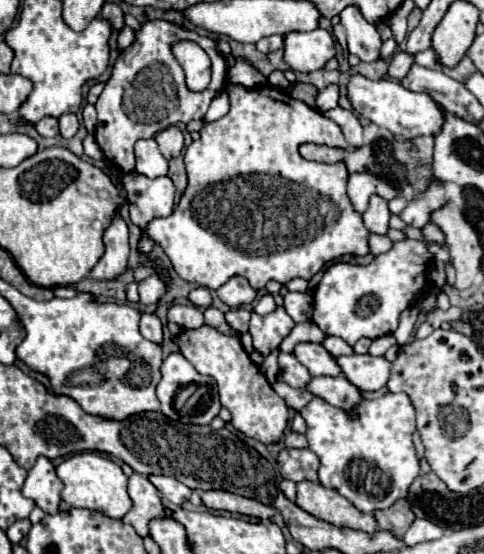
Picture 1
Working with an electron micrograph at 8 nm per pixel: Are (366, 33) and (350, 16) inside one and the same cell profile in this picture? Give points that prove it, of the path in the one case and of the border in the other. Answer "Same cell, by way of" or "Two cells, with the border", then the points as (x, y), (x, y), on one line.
Same cell, by way of (356, 28)

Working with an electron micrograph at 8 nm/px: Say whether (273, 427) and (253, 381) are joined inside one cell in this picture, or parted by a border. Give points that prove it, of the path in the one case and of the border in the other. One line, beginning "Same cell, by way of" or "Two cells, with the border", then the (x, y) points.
Same cell, by way of (259, 404)

